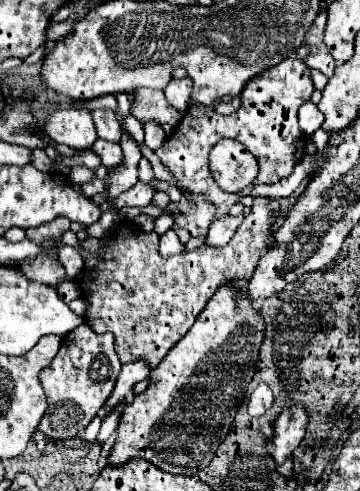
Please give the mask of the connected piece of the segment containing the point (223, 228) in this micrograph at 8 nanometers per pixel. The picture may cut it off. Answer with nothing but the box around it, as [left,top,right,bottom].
[206,215,242,247]

